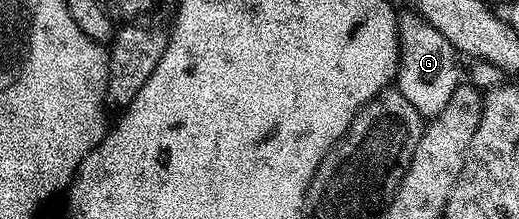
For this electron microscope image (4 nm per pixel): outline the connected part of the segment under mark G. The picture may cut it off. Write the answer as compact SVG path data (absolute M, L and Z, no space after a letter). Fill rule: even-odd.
M422 29L426 31L406 31L399 30L398 33L398 73L396 76L396 90L400 92L416 109L416 113L422 116L423 120L429 121L434 119L448 105L452 93L456 93L459 83L463 82L464 75L458 72L459 52L448 45L448 37L444 33L433 29Z

